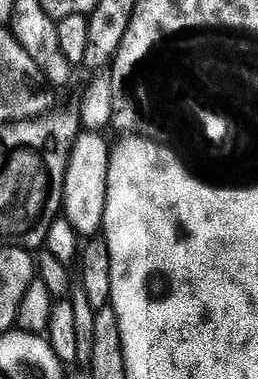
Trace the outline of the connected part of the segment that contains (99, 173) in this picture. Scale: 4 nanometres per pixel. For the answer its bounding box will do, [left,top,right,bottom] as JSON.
[62,132,108,240]

